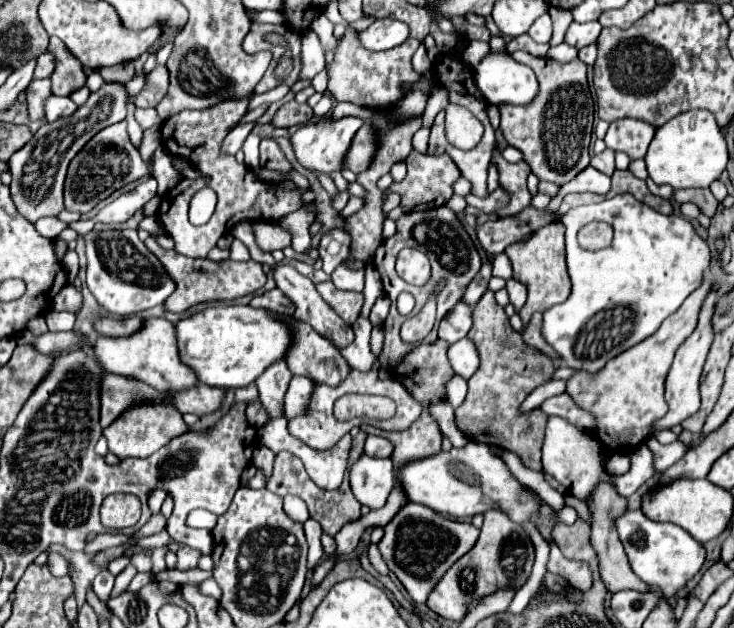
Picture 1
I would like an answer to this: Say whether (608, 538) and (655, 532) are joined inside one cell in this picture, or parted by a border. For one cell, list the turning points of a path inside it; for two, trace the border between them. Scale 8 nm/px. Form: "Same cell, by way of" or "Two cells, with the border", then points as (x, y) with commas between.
Two cells, with the border (626, 513), (617, 520), (618, 535), (622, 540), (622, 545), (624, 545), (634, 573), (649, 586)

